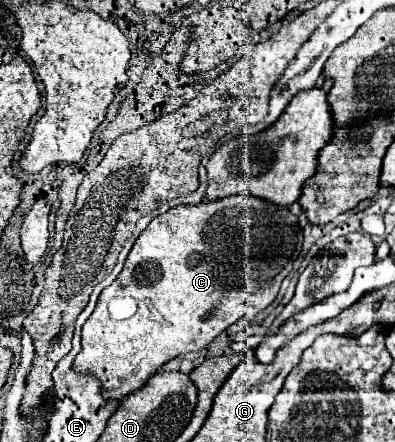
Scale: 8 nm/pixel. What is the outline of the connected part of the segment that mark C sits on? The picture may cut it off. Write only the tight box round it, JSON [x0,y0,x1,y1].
[75,195,303,401]

